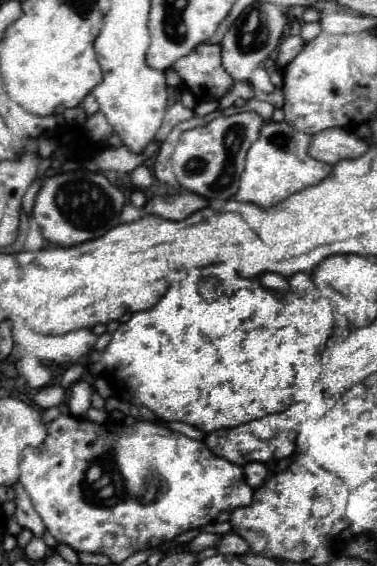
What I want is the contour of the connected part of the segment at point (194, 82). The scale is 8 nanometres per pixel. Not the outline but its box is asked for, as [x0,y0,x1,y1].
[174,44,234,100]

